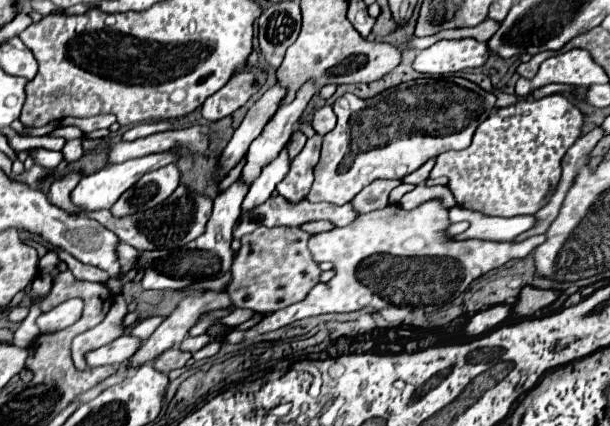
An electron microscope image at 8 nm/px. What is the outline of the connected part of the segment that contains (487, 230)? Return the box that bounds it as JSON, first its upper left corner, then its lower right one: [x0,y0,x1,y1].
[450,205,536,241]

